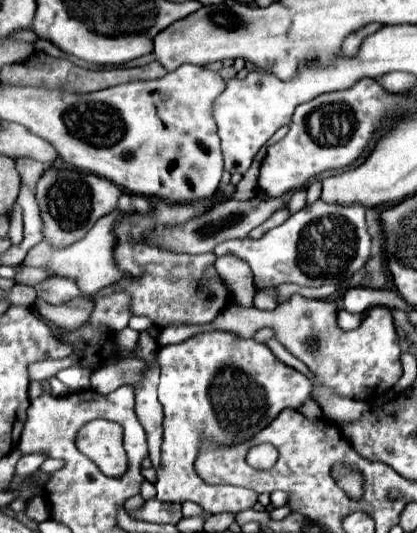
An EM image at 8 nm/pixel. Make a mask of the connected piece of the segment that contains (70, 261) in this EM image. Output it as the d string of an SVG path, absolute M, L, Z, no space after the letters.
M119 209L111 211L109 215L101 217L93 229L77 243L65 247L65 249L53 249L47 241L41 241L39 245L35 245L23 265L31 265L31 267L45 267L49 269L51 275L63 275L63 277L71 277L77 281L79 289L85 293L85 295L93 295L97 291L101 291L103 287L107 285L113 285L113 279L121 277L121 271L115 267L113 263L113 245L115 245L115 235L111 233L113 231L113 225L115 225L115 219L119 217Z

